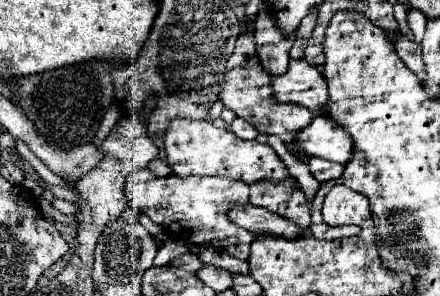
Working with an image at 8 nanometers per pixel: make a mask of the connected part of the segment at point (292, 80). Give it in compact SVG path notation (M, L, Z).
M290 60L284 76L272 76L274 96L280 102L290 102L308 108L316 114L328 114L328 86L320 68L306 60Z

